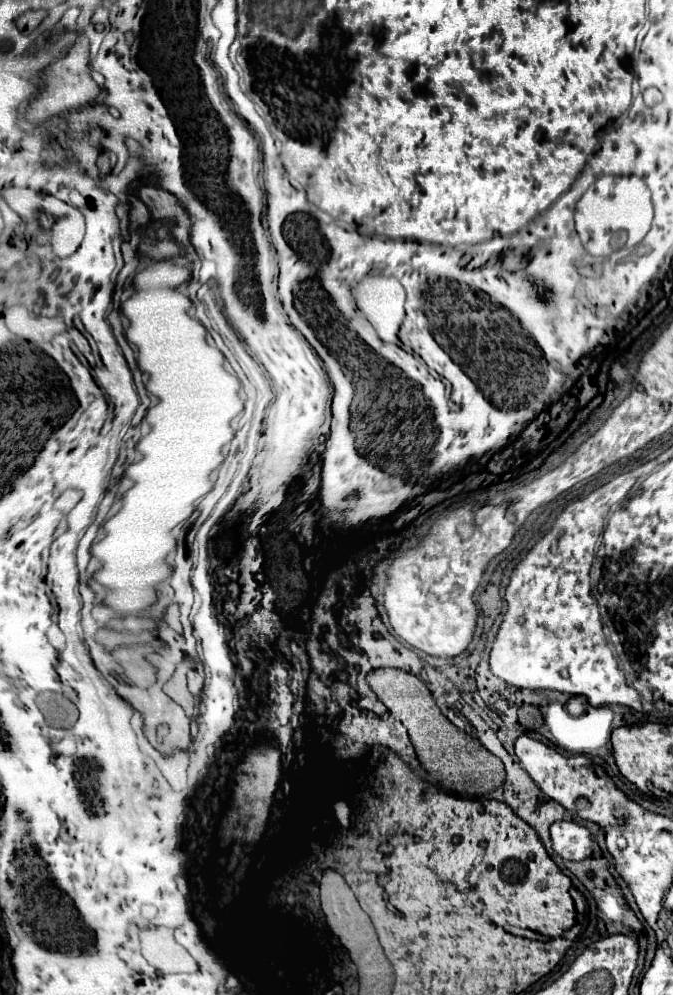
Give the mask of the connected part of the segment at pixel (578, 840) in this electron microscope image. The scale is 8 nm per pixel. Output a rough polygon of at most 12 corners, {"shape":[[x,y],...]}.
{"shape":[[573,821],[551,825],[555,855],[583,861],[591,855],[591,833]]}

